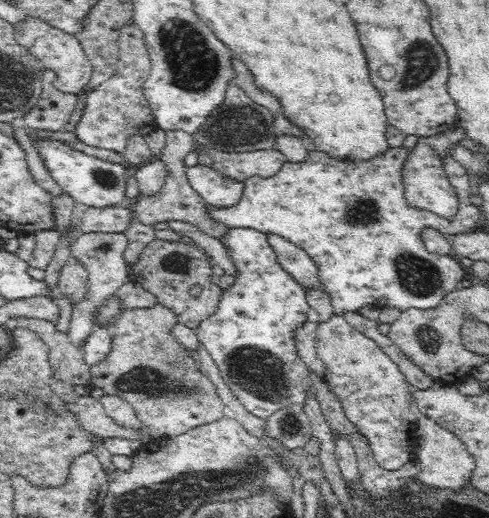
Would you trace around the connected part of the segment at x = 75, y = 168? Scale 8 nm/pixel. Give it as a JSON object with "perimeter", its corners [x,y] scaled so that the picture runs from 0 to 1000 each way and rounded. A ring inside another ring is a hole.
{"perimeter":[[[104,264],[72,270],[70,282],[104,342],[151,388],[174,392],[186,402],[215,402],[258,392],[260,342],[256,340],[258,320],[252,317],[235,317],[178,299],[178,295],[149,284],[149,280],[104,268]]]}

